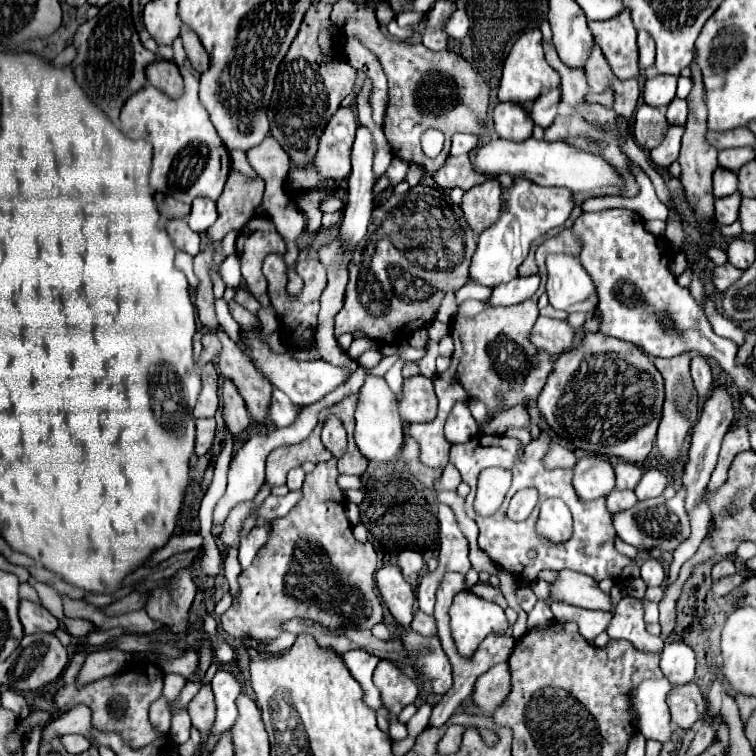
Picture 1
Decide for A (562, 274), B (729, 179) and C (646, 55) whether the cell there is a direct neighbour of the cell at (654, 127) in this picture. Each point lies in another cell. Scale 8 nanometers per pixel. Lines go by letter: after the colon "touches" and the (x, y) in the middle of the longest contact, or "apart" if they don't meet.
A: apart
B: apart
C: apart

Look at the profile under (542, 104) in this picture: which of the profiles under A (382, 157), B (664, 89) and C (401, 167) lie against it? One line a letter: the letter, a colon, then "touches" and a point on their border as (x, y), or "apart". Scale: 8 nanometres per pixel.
A: apart
B: apart
C: apart

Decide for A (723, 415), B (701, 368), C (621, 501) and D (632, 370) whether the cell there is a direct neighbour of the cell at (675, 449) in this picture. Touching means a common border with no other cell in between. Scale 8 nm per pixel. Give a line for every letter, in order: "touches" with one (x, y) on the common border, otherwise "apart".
A: touches (692, 428)
B: touches (692, 379)
C: apart
D: touches (663, 399)

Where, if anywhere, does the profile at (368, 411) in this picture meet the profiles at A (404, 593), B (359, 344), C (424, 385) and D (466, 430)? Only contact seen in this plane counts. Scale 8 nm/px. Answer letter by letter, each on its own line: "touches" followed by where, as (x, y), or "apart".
A: apart
B: apart
C: touches (399, 413)
D: apart

